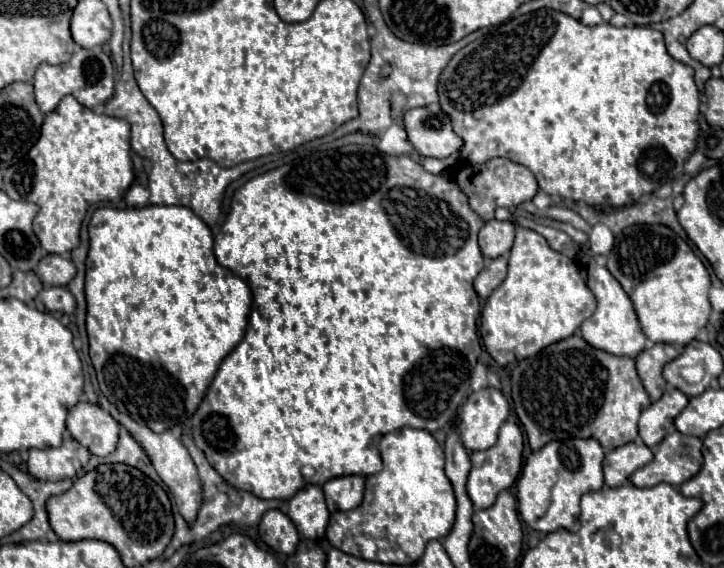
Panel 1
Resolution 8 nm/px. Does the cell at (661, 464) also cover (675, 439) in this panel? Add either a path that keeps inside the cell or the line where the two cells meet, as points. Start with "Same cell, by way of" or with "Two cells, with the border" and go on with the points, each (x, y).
Same cell, by way of (661, 454), (671, 451)

